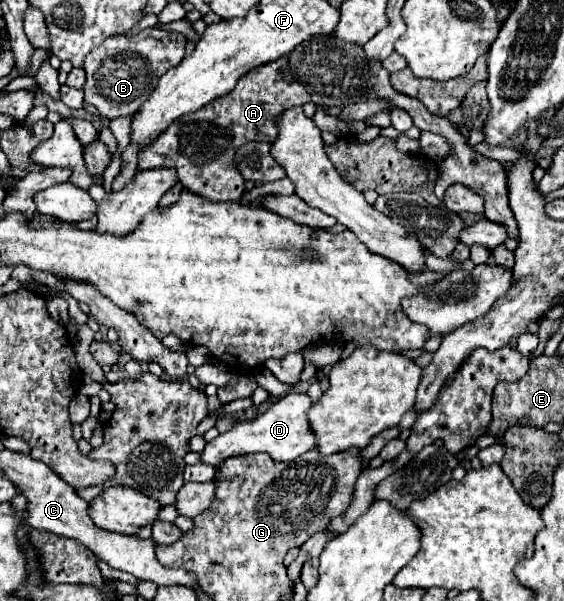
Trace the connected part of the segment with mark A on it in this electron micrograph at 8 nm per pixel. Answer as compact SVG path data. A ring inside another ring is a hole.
M284 55L246 73L236 83L232 93L176 119L148 149L142 149L138 153L138 167L172 167L176 169L184 189L200 193L210 201L236 201L244 195L244 177L240 175L234 161L236 151L250 141L276 141L278 117L286 109L300 107L306 101L310 101L308 91L292 77L288 55Z

